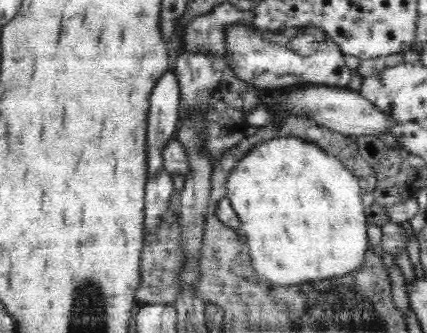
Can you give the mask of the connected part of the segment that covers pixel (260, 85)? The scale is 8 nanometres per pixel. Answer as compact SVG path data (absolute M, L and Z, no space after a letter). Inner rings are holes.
M249 22L231 25L225 29L227 51L224 58L229 67L235 72L238 80L255 86L261 91L271 91L273 80L280 75L293 75L297 79L297 86L302 84L325 84L328 86L349 87L351 70L345 62L345 54L339 46L319 28L305 26L302 28L289 28L282 32L265 31L257 29ZM299 35L313 35L317 43L315 51L309 55L299 55L293 49L293 41Z

